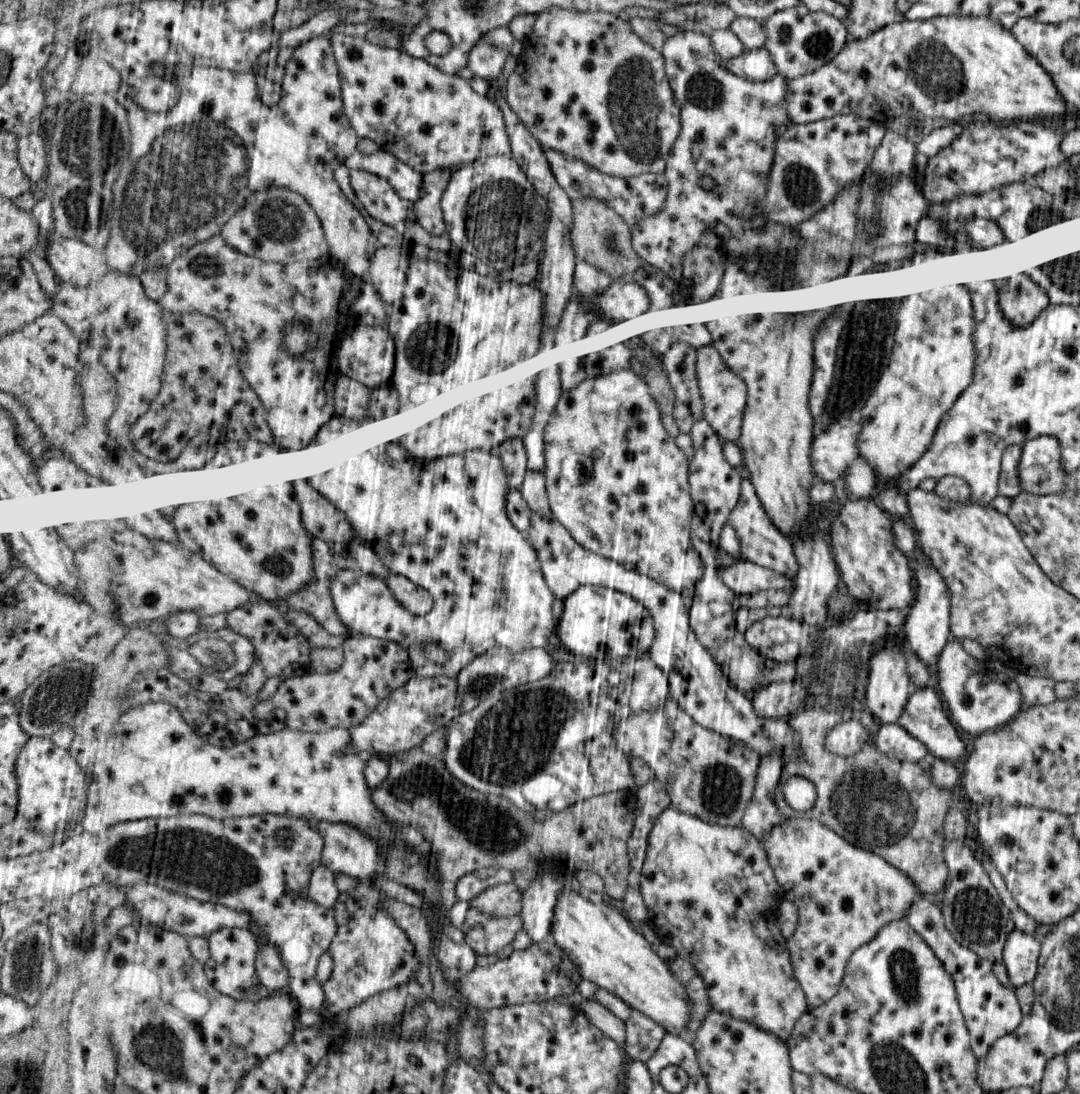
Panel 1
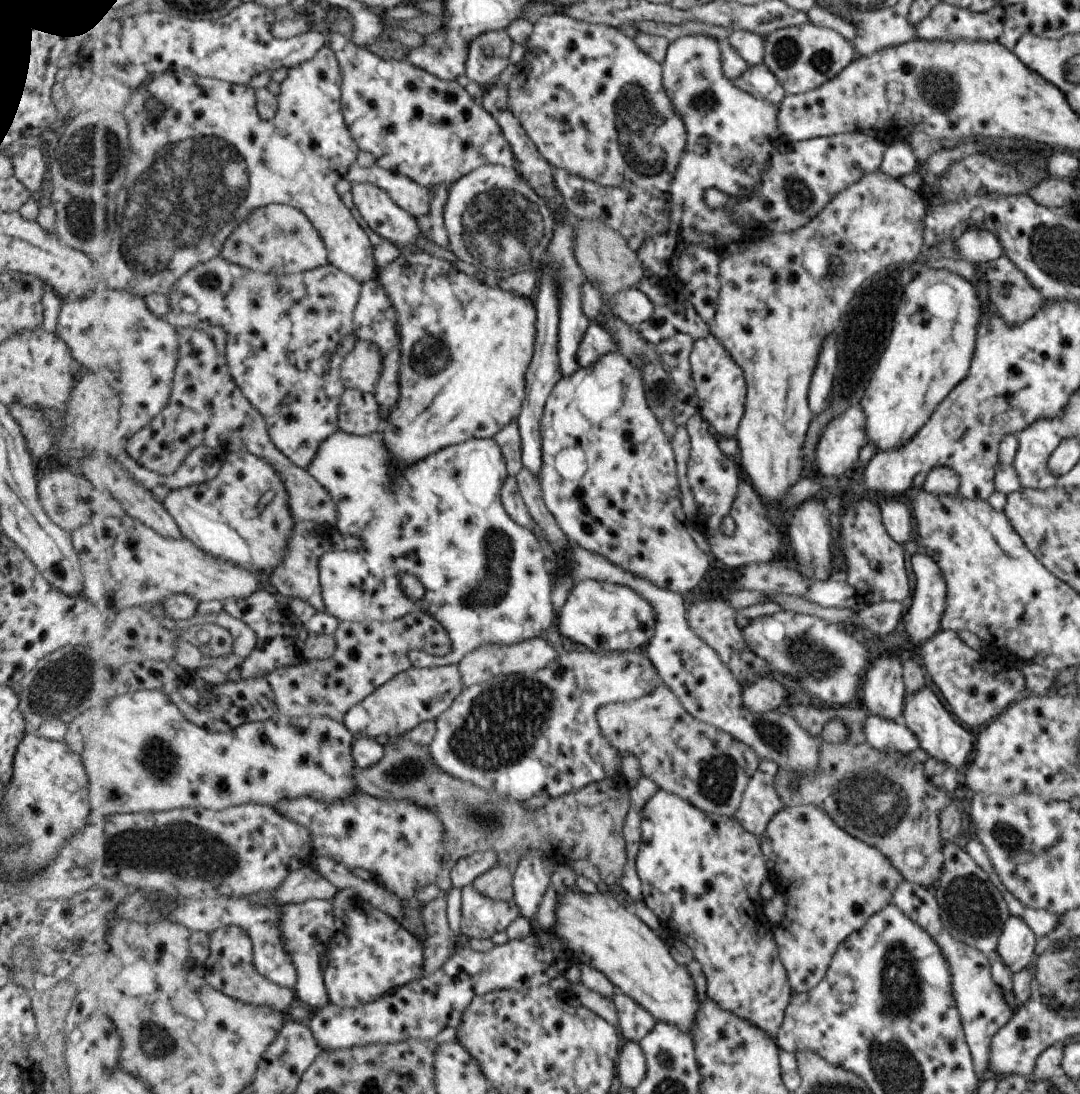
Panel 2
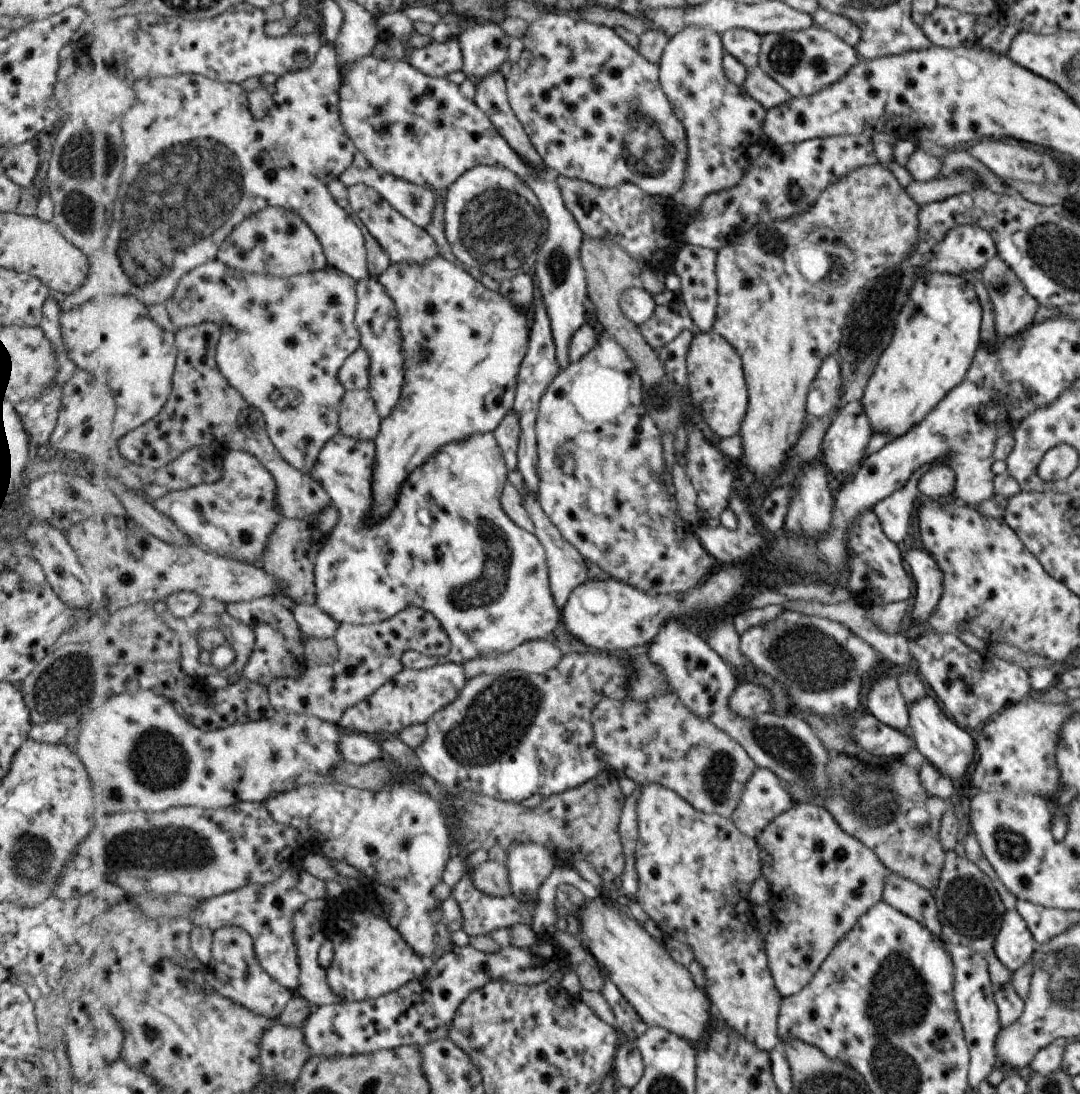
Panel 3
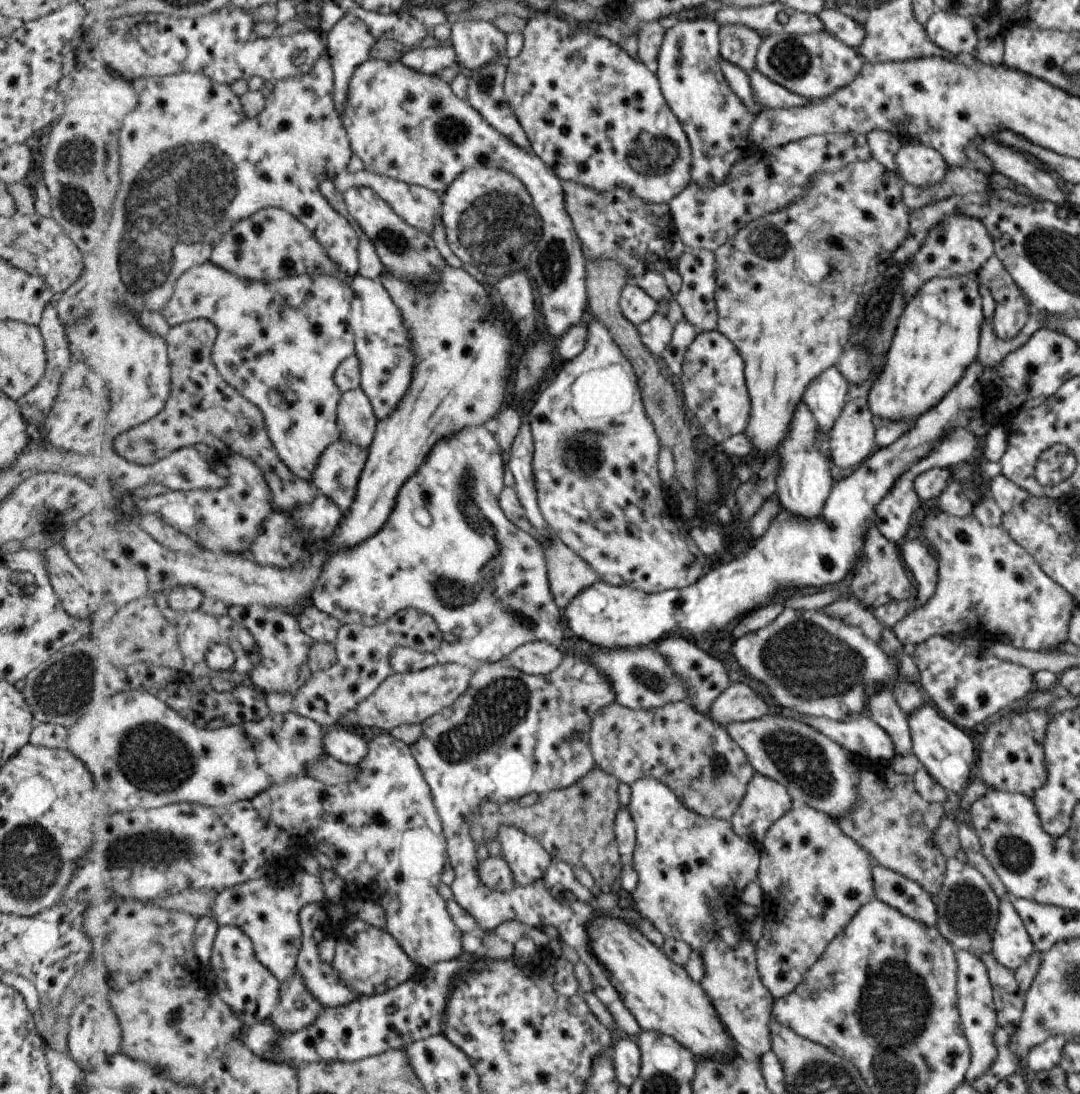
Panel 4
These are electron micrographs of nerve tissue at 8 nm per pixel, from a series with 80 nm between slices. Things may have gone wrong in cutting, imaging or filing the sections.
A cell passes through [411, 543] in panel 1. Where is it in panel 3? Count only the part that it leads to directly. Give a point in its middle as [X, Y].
[488, 581]

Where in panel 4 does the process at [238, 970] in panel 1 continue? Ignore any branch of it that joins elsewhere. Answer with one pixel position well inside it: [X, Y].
[235, 972]

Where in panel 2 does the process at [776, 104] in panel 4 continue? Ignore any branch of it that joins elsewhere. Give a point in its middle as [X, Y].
[759, 81]

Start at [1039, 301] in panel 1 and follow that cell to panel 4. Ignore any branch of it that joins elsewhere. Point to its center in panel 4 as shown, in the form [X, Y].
[1011, 311]

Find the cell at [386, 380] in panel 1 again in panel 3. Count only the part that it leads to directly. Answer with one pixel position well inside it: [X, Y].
[356, 375]

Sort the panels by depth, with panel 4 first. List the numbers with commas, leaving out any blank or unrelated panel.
4, 3, 2, 1

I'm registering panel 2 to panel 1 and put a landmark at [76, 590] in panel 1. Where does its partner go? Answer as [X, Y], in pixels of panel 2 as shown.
[72, 575]

